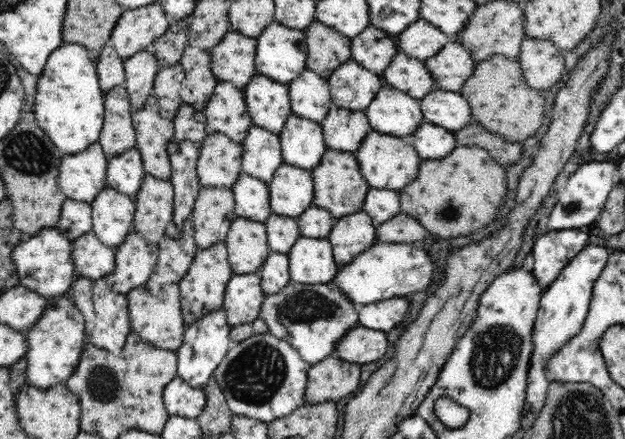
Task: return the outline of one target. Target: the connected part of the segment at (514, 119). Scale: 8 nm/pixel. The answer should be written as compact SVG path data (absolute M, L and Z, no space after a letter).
M503 54L477 61L473 77L465 83L460 94L469 102L475 121L489 131L501 133L507 141L523 141L543 123L544 92L531 88L518 60L508 59Z

